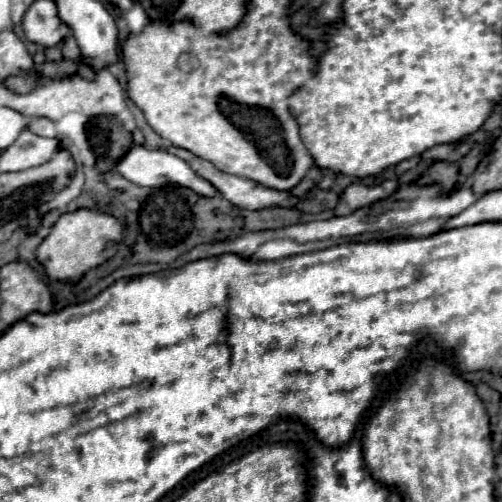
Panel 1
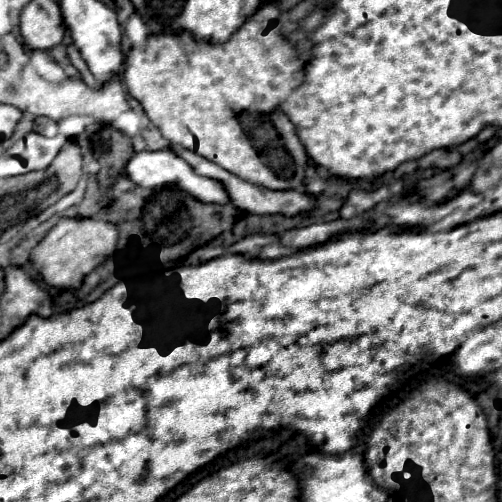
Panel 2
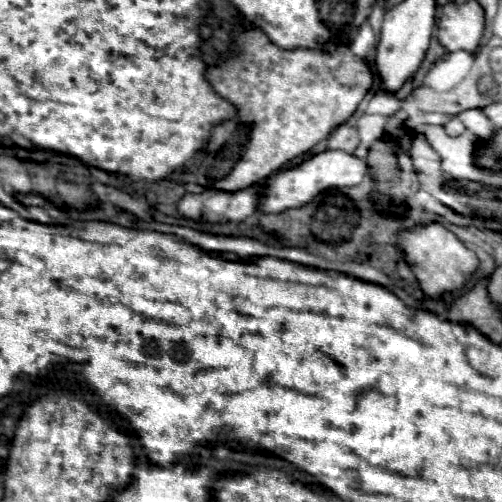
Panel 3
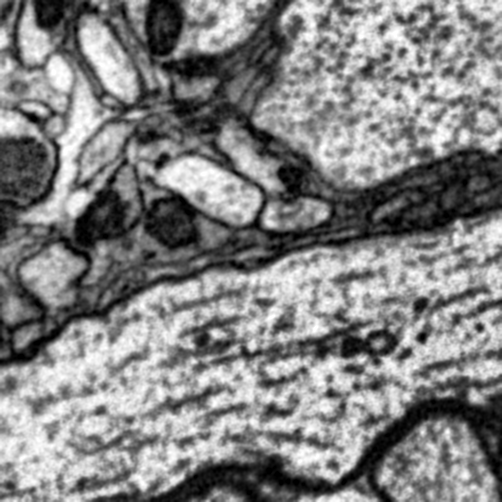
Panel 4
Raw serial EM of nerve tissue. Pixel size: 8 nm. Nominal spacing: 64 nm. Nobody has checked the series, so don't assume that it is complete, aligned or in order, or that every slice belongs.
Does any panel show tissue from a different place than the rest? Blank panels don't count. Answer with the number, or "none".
none

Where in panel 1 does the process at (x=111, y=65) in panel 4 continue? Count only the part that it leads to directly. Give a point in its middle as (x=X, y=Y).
(x=96, y=32)

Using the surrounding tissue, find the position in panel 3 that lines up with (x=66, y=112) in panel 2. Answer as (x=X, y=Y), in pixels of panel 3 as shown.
(x=435, y=112)

